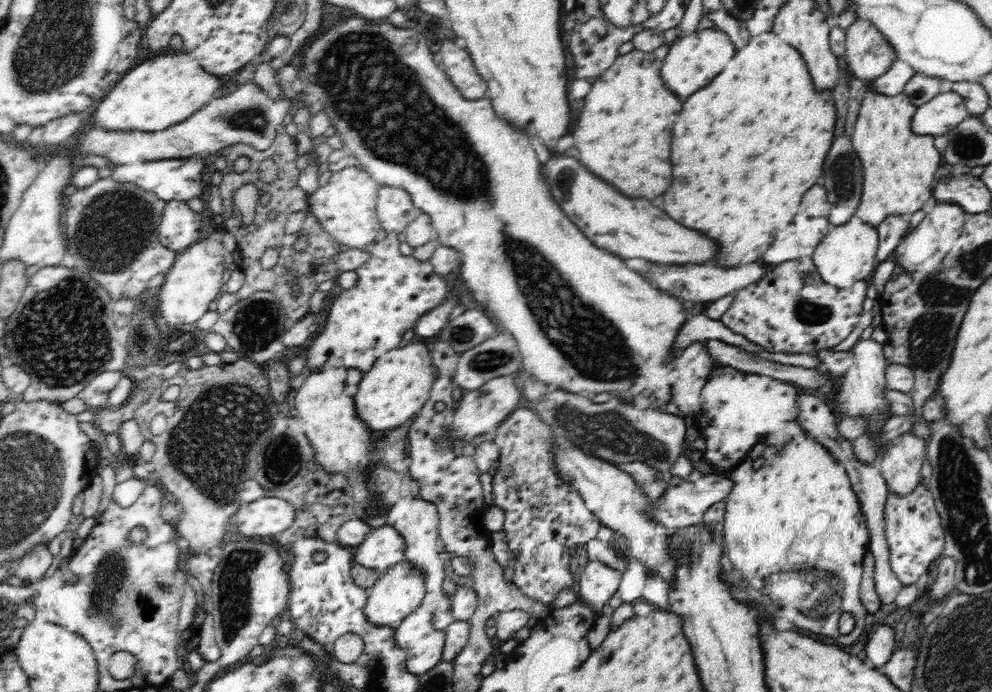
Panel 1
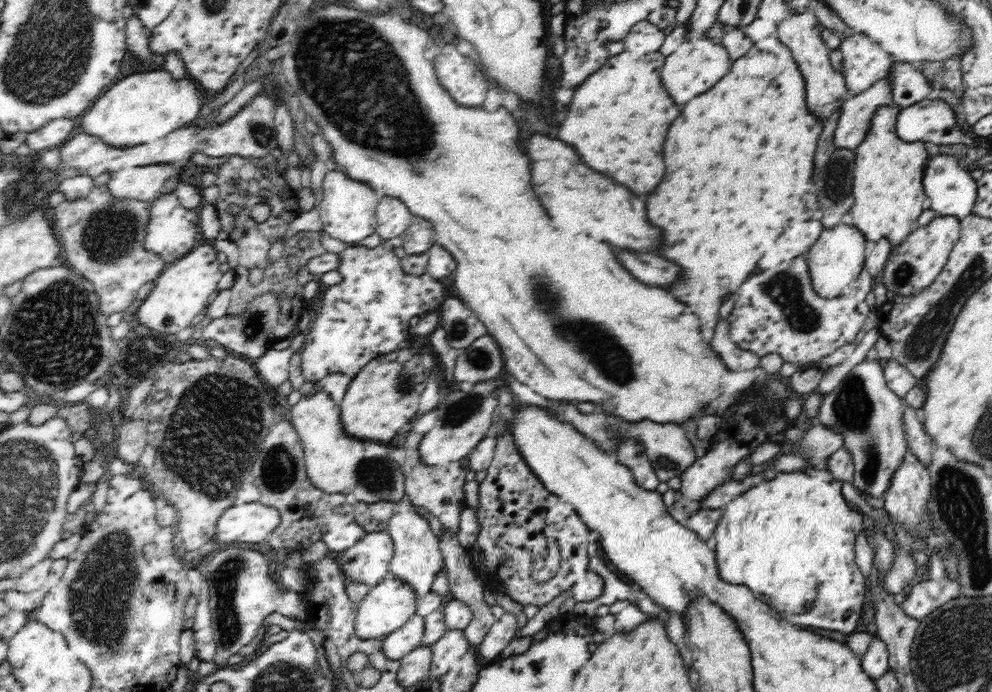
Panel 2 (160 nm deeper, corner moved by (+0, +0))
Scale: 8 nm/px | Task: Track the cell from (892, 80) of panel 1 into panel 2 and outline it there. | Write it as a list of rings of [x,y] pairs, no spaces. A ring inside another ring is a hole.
[[[886,77],[865,91],[846,99],[841,106],[840,118],[832,136],[834,147],[856,150],[860,143],[864,142],[878,109],[892,103],[890,85]]]

